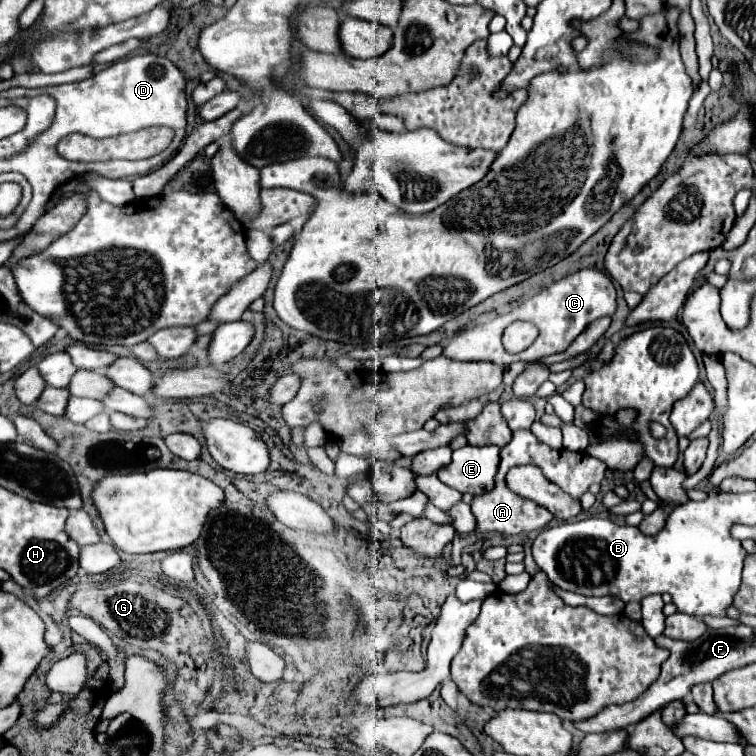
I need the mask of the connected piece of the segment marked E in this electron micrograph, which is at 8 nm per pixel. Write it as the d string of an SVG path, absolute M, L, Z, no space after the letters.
M465 445L453 451L451 463L441 467L437 475L445 485L461 493L483 495L489 489L493 489L497 463L499 463L499 447Z

